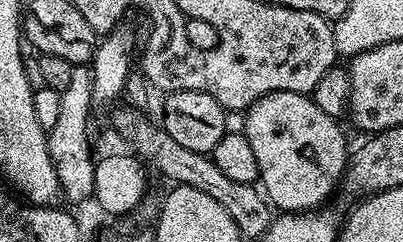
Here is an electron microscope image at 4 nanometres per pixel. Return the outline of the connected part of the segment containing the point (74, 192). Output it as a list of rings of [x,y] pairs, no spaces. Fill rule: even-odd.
[[[85,65],[73,66],[72,80],[69,86],[61,92],[59,118],[51,130],[48,130],[47,144],[50,157],[57,169],[60,190],[66,197],[79,203],[94,194],[93,177],[95,176],[95,156],[91,151],[89,139],[89,115],[93,109],[92,72]]]

